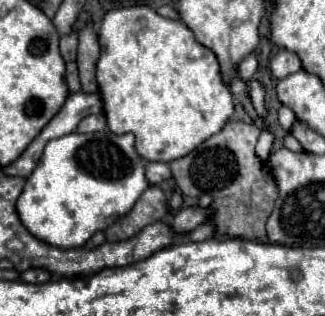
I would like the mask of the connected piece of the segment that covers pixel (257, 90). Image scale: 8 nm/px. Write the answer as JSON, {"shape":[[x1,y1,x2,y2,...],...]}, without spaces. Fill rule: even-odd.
{"shape":[[251,79,249,81,249,93,251,93,251,101,253,101,253,107,255,107,255,111,259,113,259,117,267,117,267,109,265,109,265,105,263,105,263,95,265,95,265,91,263,91,263,85,257,81,257,79]]}

